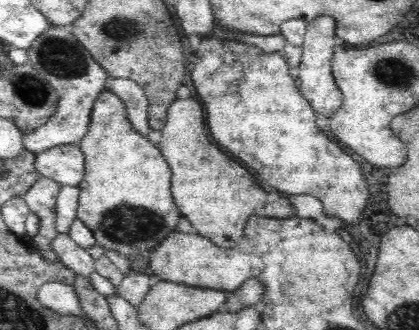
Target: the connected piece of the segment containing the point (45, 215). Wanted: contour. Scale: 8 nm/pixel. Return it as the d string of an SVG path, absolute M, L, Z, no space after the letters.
M41 177L38 182L23 196L30 208L39 216L40 229L31 238L33 245L53 261L58 260L51 250L53 239L58 235L55 230L56 198L61 185L50 178Z

